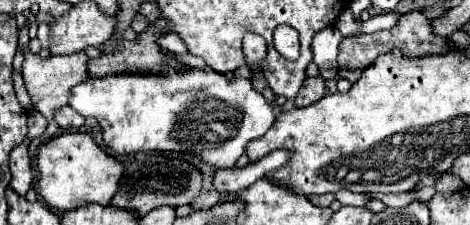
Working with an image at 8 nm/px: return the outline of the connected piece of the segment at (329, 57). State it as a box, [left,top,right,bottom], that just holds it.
[312,27,342,79]

